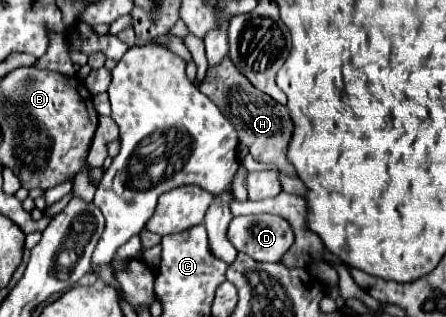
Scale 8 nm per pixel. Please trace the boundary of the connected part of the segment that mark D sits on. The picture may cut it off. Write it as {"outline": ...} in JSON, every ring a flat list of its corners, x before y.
{"outline":[[267,213,233,217,227,235,237,251,247,253,255,261,269,263,281,261,295,241,289,221]]}

